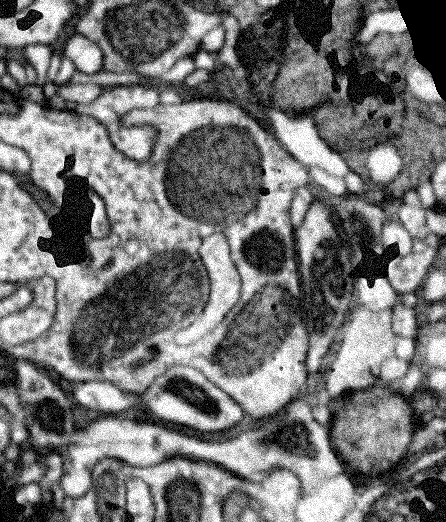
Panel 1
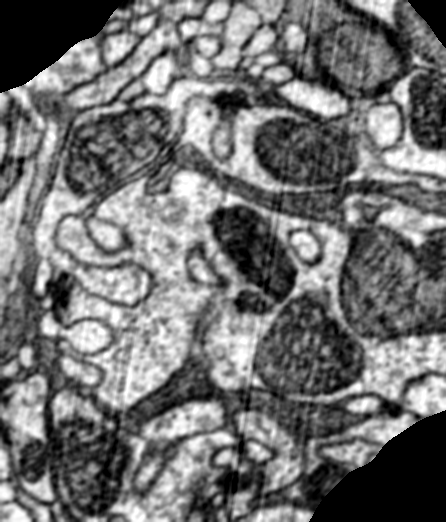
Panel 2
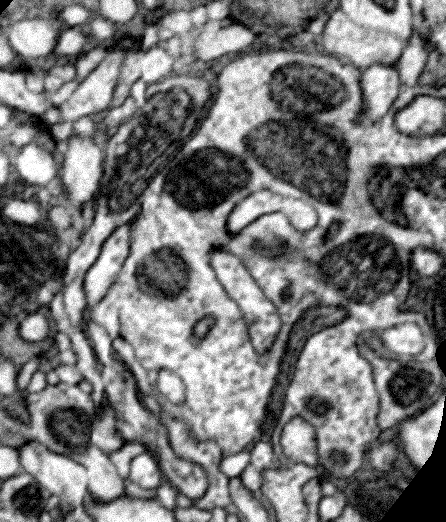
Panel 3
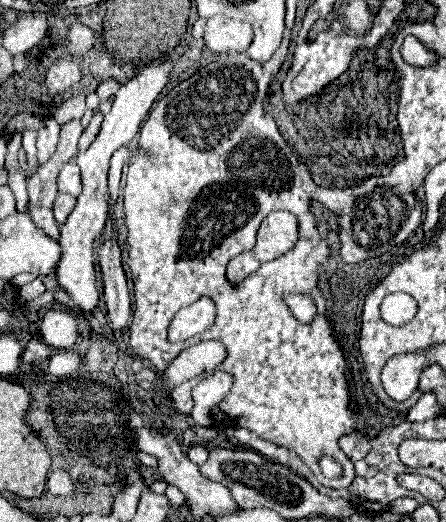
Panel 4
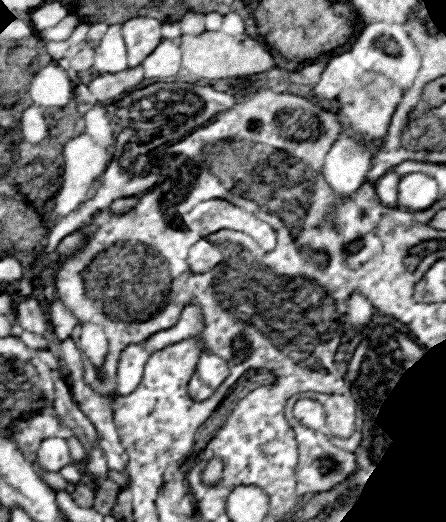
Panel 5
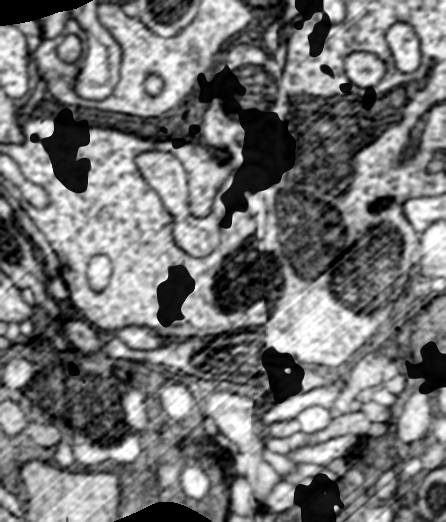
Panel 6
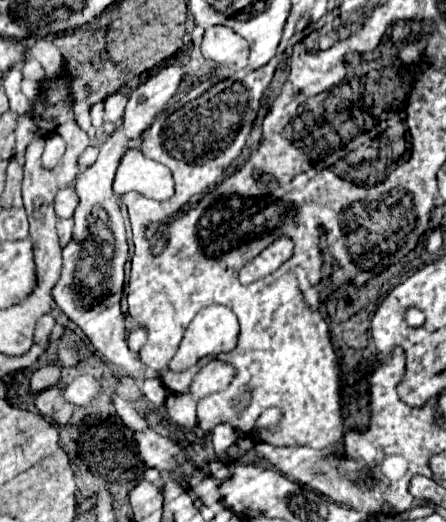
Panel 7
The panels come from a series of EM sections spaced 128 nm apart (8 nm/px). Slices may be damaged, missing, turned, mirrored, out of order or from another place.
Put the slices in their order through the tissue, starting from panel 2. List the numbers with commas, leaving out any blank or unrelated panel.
2, 7, 4, 6, 3, 5, 1

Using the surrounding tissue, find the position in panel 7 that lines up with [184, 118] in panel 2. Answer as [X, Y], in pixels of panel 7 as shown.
[110, 199]

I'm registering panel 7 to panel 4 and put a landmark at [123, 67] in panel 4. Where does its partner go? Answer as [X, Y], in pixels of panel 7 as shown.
[120, 92]

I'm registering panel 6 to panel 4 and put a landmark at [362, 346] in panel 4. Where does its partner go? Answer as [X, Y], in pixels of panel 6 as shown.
[120, 121]

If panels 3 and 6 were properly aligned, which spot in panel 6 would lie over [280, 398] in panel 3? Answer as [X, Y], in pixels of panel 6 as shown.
[91, 106]

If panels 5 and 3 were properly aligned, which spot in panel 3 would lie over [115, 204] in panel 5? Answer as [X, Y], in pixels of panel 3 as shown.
[121, 228]

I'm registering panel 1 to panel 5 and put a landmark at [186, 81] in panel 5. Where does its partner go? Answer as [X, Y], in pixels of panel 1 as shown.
[353, 309]

